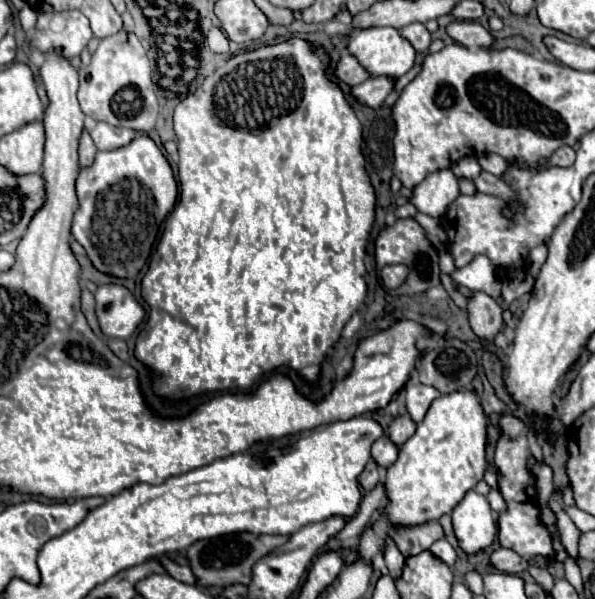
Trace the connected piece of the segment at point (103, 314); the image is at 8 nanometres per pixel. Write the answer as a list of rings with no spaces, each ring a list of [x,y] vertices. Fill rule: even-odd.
[[[118,284],[100,286],[94,294],[96,298],[96,320],[102,336],[112,336],[126,340],[144,320],[144,308],[134,300],[134,296]]]

